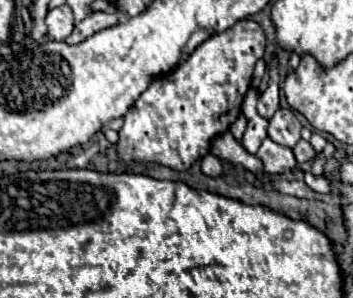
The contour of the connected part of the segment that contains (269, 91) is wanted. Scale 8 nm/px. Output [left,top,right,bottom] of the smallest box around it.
[257,57,279,119]

